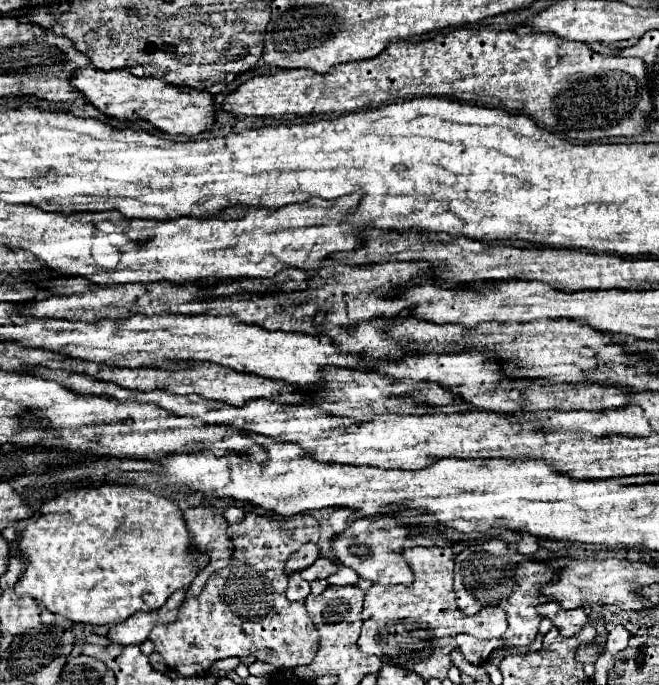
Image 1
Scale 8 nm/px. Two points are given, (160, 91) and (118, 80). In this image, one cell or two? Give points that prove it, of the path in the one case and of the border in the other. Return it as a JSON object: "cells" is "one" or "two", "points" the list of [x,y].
{"cells":"one","points":[[144,93]]}

